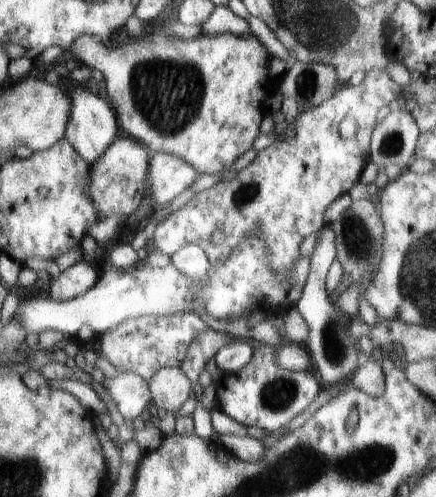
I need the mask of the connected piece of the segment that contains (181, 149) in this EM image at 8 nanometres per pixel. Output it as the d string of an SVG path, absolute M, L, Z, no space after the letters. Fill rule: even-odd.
M152 28L148 36L122 42L118 46L104 46L97 38L78 36L70 50L76 60L103 74L108 84L108 96L118 112L118 122L125 134L140 140L152 152L164 152L189 161L201 174L220 174L230 168L244 152L252 148L252 142L260 134L260 122L264 118L264 104L268 98L268 52L253 34L232 36L218 34L214 38L199 34L194 40L180 40L164 36L162 28Z

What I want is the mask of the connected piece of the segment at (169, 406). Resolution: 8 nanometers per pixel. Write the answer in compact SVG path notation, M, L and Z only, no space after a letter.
M160 368L150 380L152 402L157 408L164 408L166 412L175 413L181 410L186 400L190 399L190 380L185 371L180 368Z

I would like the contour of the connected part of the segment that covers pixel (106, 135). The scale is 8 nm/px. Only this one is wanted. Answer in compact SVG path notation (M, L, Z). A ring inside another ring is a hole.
M64 83L67 87L65 93L70 97L73 103L72 114L69 116L68 126L66 127L65 139L81 154L82 160L85 160L89 166L94 166L108 150L116 136L116 118L112 110L104 99L100 100L98 96L84 92L84 90L74 90L71 83Z

